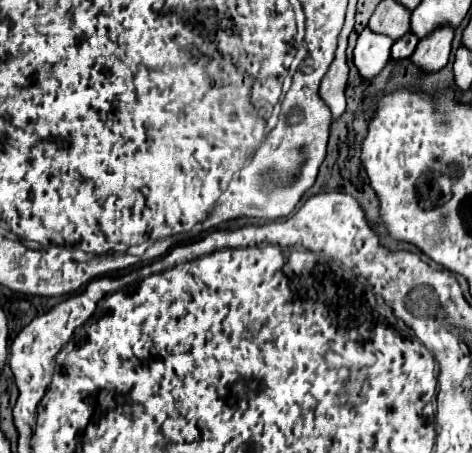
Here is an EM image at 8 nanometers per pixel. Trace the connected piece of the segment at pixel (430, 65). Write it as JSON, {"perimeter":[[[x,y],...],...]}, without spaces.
{"perimeter":[[[438,30],[436,34],[430,34],[428,38],[420,40],[414,54],[410,56],[412,64],[426,74],[442,70],[448,64],[452,38],[454,38],[452,30]]]}

